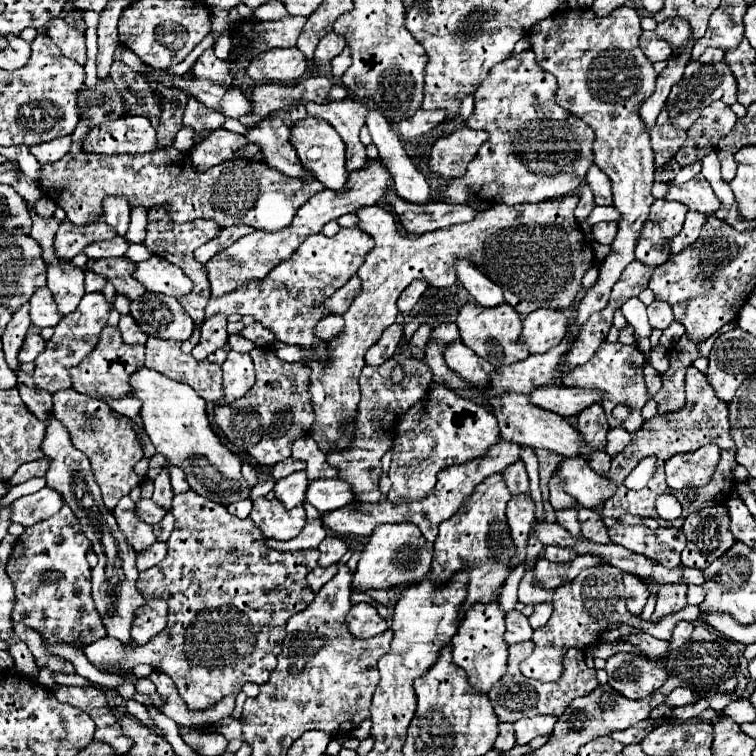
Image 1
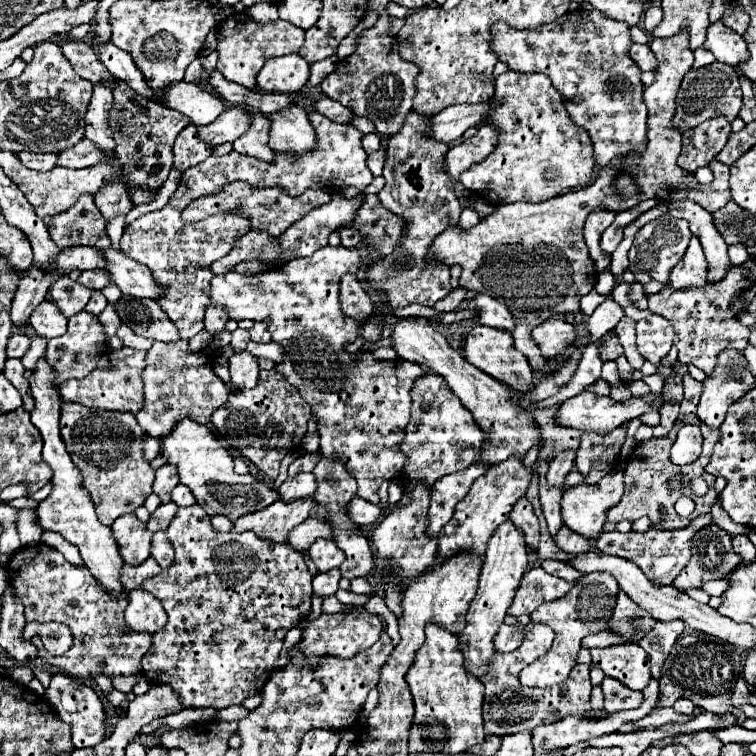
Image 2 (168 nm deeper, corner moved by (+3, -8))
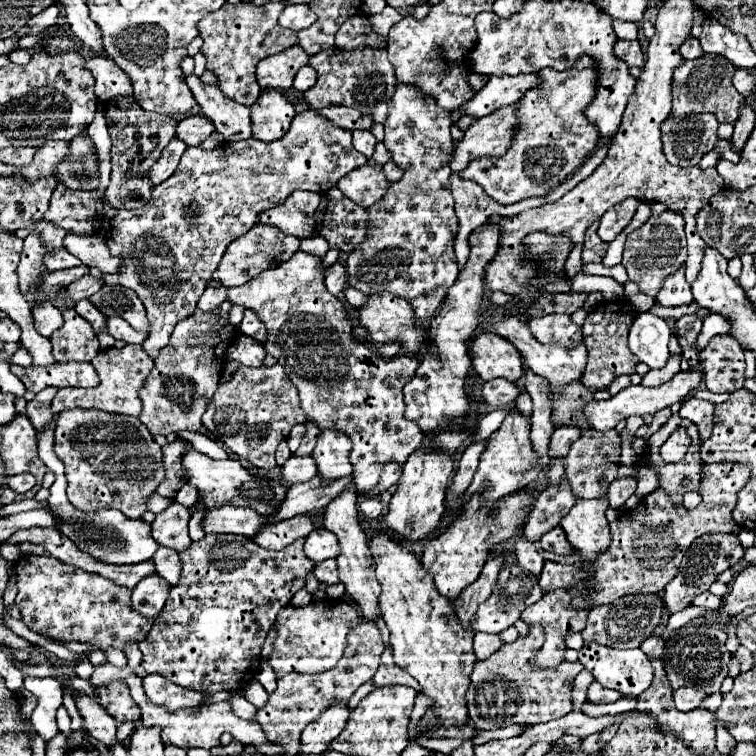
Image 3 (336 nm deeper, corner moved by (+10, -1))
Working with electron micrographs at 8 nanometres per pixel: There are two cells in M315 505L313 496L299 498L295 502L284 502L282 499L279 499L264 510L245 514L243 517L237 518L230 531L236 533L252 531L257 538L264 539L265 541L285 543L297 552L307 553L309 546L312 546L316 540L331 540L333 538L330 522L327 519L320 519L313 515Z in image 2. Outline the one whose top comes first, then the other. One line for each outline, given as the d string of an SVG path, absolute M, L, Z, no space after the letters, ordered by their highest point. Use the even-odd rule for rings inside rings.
M313 496L299 498L295 502L279 499L264 510L237 518L230 531L252 531L257 538L265 541L286 543L293 528L314 514L315 505Z
M312 515L306 518L299 526L295 526L288 534L287 542L293 550L300 553L307 553L309 546L312 546L316 540L333 538L332 526L327 519L320 519Z

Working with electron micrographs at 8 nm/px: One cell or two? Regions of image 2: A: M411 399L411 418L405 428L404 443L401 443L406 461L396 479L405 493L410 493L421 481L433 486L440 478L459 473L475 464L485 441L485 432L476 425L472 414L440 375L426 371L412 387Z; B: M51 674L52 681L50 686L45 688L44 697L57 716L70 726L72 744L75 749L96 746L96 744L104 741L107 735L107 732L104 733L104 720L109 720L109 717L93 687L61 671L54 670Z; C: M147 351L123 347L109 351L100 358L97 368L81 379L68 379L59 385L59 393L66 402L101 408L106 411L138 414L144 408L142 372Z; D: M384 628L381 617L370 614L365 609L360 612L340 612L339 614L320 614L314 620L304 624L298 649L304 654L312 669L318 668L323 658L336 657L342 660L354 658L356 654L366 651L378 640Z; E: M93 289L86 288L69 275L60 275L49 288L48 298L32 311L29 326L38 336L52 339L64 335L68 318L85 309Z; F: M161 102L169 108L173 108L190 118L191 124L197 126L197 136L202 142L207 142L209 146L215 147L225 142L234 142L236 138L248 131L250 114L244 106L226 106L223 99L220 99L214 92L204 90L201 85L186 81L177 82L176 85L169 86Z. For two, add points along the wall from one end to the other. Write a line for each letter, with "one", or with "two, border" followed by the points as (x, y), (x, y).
A: one
B: one
C: one
D: one
E: two, border (48, 298), (57, 308), (67, 318)
F: two, border (226, 106), (223, 112), (213, 121), (197, 126)

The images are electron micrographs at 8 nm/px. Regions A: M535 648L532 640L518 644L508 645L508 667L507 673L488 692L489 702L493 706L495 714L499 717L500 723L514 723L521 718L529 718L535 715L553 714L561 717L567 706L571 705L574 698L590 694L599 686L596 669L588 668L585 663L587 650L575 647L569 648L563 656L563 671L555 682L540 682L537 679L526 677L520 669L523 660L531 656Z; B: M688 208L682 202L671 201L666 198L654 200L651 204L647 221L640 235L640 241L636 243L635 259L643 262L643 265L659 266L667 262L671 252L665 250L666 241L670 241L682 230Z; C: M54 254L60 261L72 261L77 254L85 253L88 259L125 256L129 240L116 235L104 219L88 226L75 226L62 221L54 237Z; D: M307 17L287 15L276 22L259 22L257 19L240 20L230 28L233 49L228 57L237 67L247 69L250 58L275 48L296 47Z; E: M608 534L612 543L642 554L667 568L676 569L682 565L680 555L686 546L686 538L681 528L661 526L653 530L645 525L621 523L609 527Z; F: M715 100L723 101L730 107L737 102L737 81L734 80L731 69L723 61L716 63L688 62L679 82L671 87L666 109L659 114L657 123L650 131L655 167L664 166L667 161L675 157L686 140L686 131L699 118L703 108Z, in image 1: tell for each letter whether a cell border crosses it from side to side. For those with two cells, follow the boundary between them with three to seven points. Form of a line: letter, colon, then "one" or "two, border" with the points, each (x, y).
A: one
B: one
C: two, border (116, 235), (108, 239), (93, 241), (83, 252)
D: one
E: one
F: two, border (666, 108), (668, 121), (675, 127), (685, 131)

